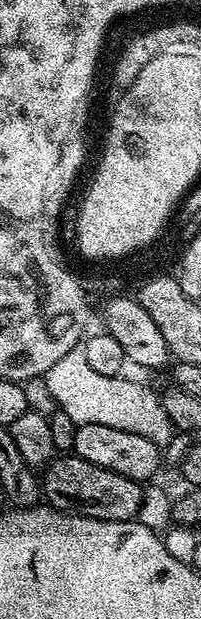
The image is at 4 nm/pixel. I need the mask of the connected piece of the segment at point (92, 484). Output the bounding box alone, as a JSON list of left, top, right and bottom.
[40,455,144,521]

